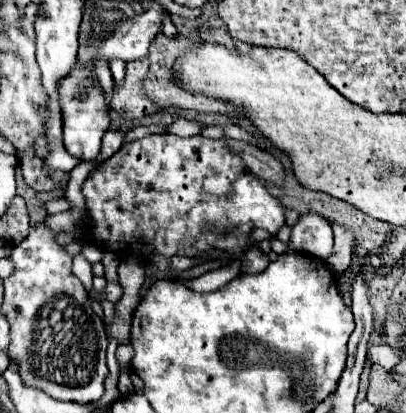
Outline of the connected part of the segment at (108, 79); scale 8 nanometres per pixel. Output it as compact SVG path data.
M99 63L97 65L97 75L99 75L99 85L101 85L103 93L105 93L105 99L109 99L113 95L113 77L111 77L109 67L105 67L105 65Z

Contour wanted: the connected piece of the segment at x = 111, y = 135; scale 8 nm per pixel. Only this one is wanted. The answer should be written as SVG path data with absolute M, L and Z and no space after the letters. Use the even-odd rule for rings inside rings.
M107 131L105 137L103 137L103 149L101 149L101 155L99 159L107 159L111 157L123 143L123 133L121 131Z

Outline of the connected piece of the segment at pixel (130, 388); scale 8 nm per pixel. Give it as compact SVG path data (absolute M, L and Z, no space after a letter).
M121 371L118 379L118 390L121 395L129 395L135 392L133 383L130 379L130 373L124 373L125 371Z

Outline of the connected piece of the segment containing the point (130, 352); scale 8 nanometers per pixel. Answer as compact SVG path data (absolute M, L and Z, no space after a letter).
M131 344L120 345L116 350L116 358L123 367L130 369L130 362L134 355L134 350Z

